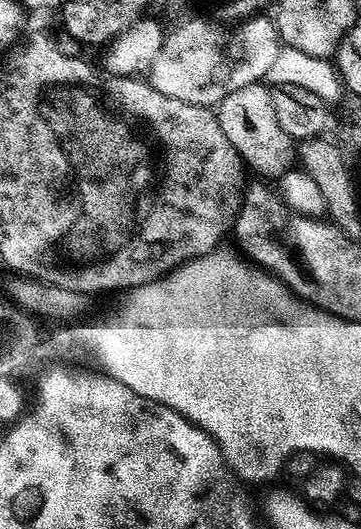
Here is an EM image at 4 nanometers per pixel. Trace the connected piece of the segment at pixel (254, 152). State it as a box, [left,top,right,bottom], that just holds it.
[215,82,295,179]

